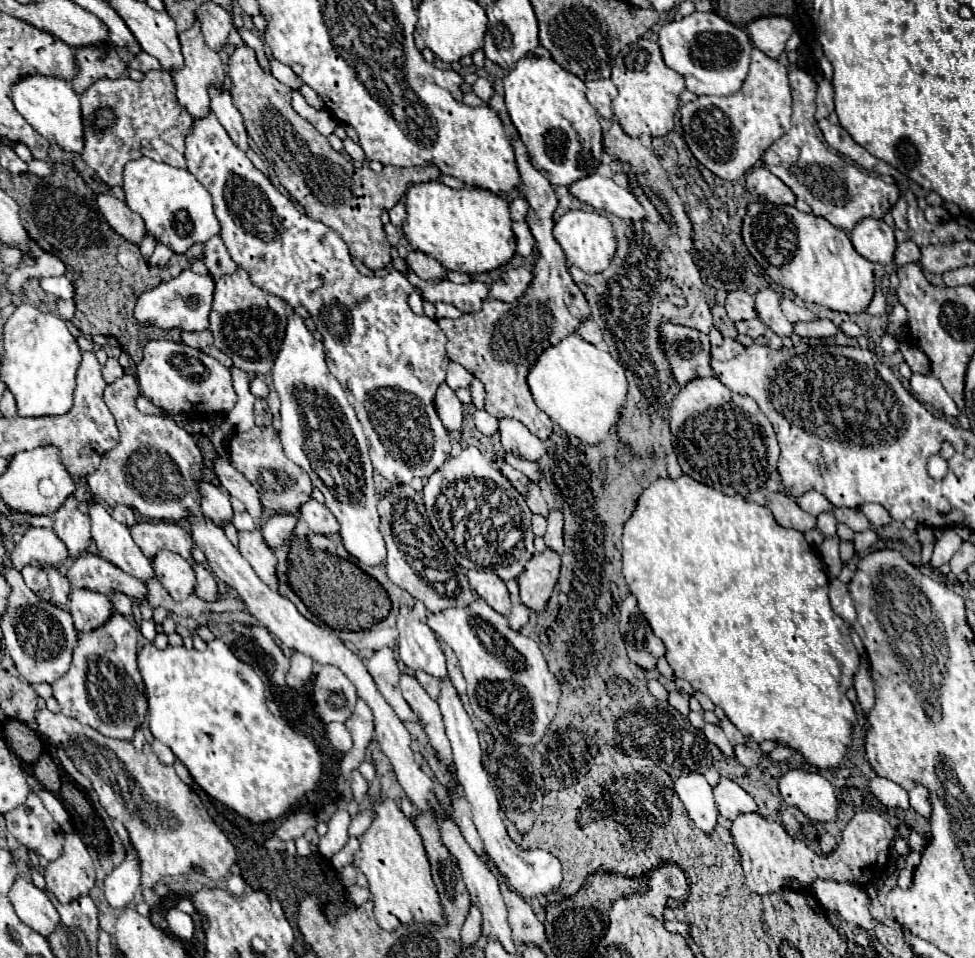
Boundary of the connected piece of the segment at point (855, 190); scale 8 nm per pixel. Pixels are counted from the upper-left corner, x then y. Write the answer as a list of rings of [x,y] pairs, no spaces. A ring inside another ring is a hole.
[[[790,68],[788,78],[792,88],[792,128],[764,152],[764,166],[778,176],[798,200],[806,200],[816,216],[826,218],[836,228],[850,232],[862,218],[882,218],[896,204],[900,196],[898,186],[886,184],[878,176],[868,176],[848,160],[842,160],[840,154],[830,152],[814,132],[816,80],[798,68]]]

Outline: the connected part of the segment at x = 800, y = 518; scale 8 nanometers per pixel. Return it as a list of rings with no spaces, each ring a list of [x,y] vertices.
[[[758,488],[756,492],[748,494],[746,500],[770,508],[776,522],[784,528],[794,528],[794,530],[800,530],[800,532],[816,528],[816,518],[806,514],[804,510],[800,510],[800,506],[794,502],[792,496],[786,496],[782,492],[772,494],[766,488]]]

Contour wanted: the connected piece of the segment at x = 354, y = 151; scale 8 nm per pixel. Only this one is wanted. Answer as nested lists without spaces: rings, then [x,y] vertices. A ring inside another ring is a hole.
[[[346,138],[344,140],[344,150],[352,156],[352,160],[358,160],[358,162],[364,162],[364,152],[362,152],[362,148],[354,142],[354,140],[350,140],[350,138]]]

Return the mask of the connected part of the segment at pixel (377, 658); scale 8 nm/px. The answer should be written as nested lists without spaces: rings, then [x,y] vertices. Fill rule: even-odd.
[[[384,646],[384,648],[376,650],[366,660],[366,668],[368,668],[370,676],[374,678],[380,694],[394,708],[394,712],[404,722],[416,722],[418,720],[416,714],[412,712],[412,708],[408,706],[408,702],[402,698],[402,692],[400,692],[400,668],[398,668],[398,662],[394,658],[392,648]]]

